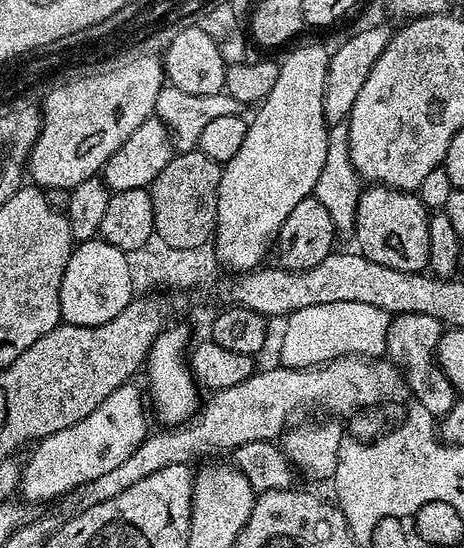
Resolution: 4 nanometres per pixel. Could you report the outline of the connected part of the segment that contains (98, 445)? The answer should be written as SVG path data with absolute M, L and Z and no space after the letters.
M129 382L118 386L114 390L114 394L107 396L89 416L82 418L82 422L61 432L56 432L52 436L45 436L35 445L36 450L29 458L28 465L23 465L18 481L19 495L24 495L25 497L21 497L25 501L52 500L55 496L60 496L63 492L78 487L79 484L91 485L94 480L101 478L110 470L117 469L122 462L126 462L143 446L144 440L150 435L150 429L148 429L148 420L144 417L144 400L134 385L135 383Z

